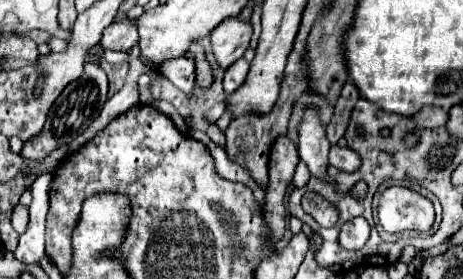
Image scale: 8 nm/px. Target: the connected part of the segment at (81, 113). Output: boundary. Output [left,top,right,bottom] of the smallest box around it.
[20,64,108,158]

